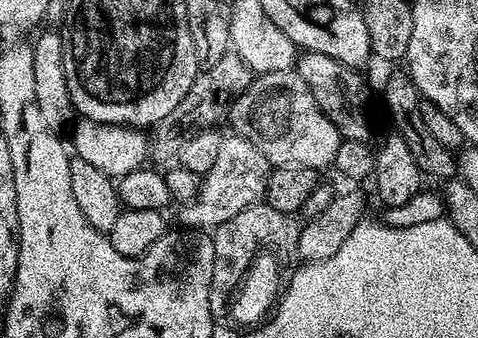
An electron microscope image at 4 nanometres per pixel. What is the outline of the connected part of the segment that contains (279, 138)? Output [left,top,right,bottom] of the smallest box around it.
[226,70,342,172]

